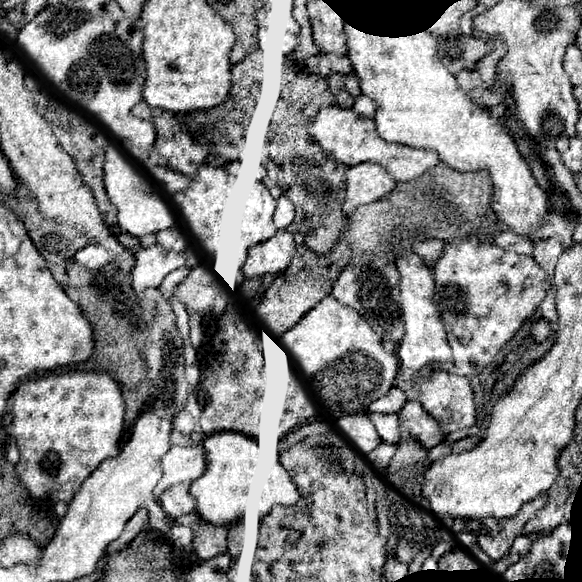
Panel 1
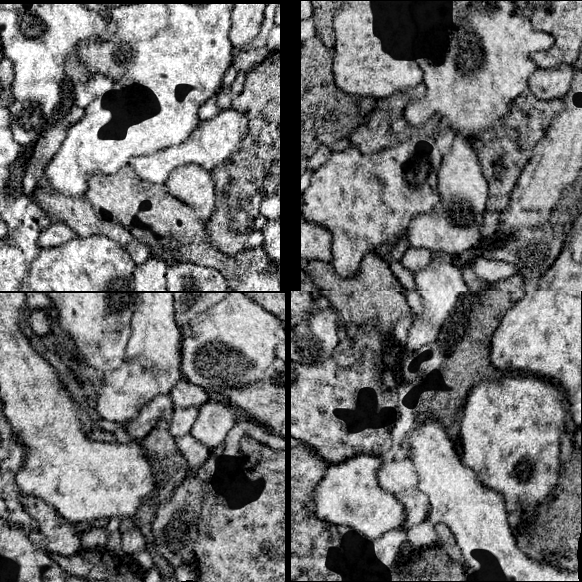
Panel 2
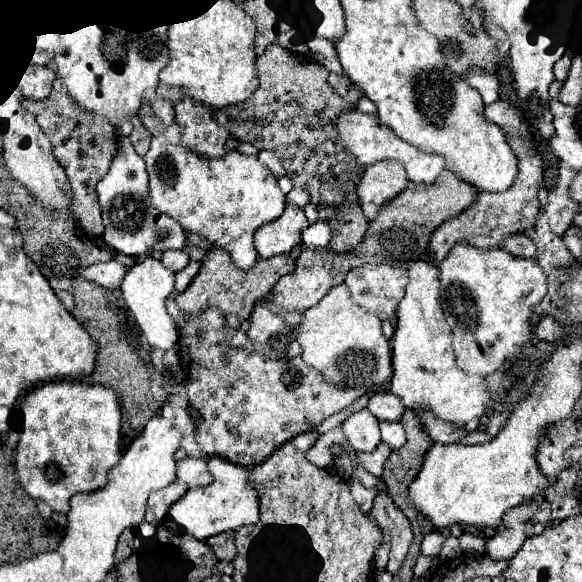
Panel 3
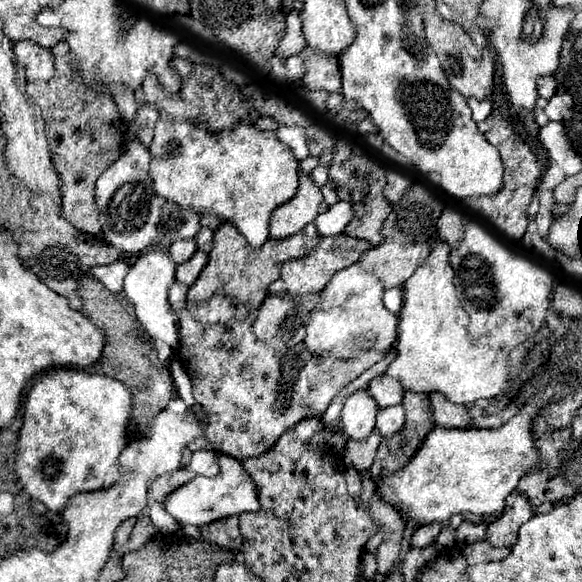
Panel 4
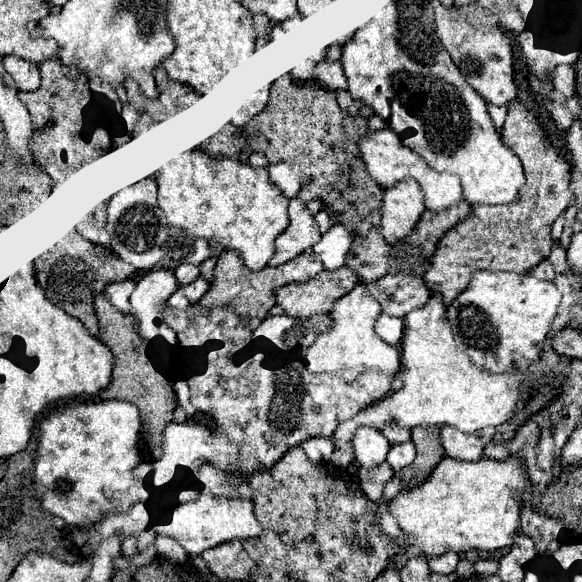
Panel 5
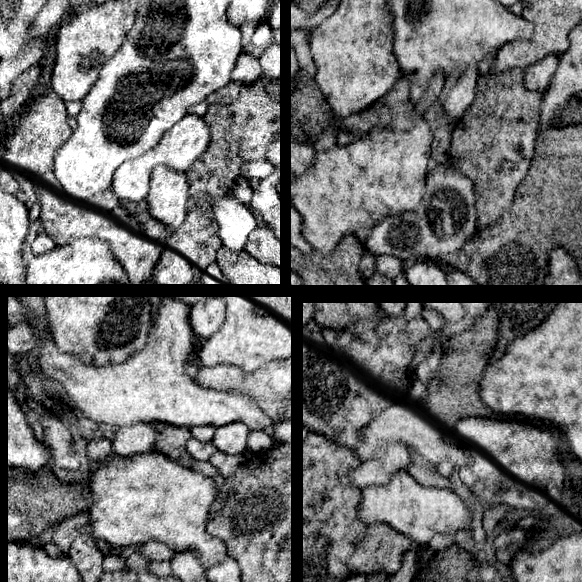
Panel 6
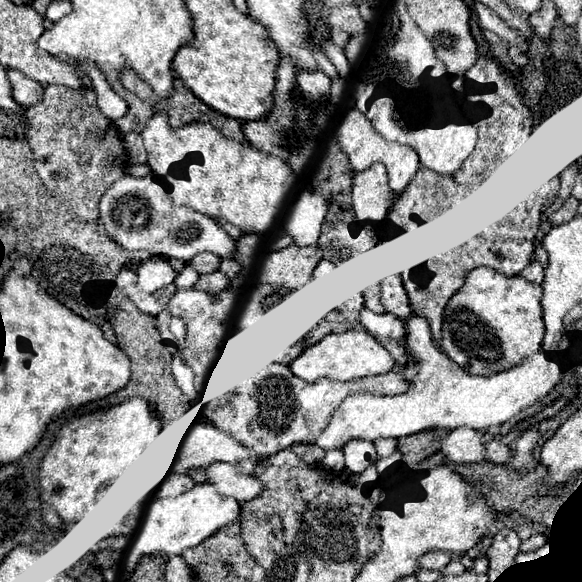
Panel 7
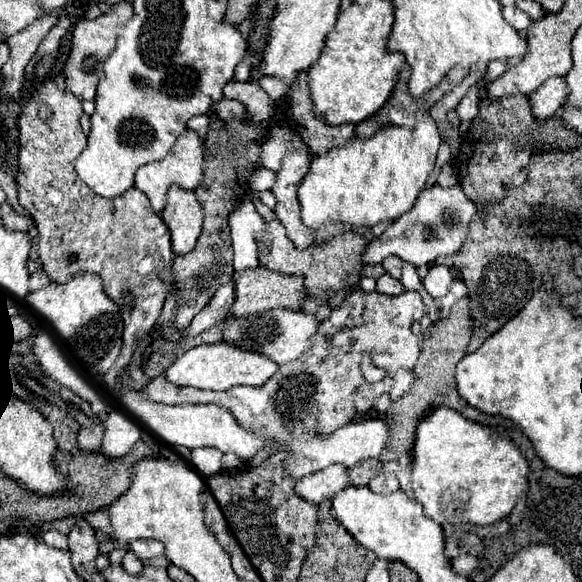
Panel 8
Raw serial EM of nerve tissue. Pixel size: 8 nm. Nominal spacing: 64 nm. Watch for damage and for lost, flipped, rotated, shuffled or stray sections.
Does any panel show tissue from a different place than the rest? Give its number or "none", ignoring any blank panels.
none

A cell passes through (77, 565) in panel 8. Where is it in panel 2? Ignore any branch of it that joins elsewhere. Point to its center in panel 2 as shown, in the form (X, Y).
(61, 539)

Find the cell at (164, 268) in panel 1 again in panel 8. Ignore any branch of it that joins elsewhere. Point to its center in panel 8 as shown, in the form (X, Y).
(437, 283)

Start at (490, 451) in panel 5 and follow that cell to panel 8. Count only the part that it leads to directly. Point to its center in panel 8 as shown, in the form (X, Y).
(89, 438)

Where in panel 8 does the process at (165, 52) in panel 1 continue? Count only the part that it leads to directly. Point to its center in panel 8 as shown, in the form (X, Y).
(357, 74)

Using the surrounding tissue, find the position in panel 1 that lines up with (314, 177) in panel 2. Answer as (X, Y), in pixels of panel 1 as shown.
(264, 191)

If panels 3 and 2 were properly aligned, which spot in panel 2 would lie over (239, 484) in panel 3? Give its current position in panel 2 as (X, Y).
(342, 484)

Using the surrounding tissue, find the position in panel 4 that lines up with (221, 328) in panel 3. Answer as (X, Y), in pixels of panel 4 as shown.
(225, 324)

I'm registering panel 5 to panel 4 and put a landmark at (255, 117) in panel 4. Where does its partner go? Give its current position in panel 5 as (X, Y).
(248, 155)

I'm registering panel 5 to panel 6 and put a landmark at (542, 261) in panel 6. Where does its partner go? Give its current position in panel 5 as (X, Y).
(42, 273)

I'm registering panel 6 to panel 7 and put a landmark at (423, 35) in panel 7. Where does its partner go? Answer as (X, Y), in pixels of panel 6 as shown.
(110, 57)

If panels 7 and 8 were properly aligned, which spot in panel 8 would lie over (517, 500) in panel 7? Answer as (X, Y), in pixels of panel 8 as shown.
(72, 490)

